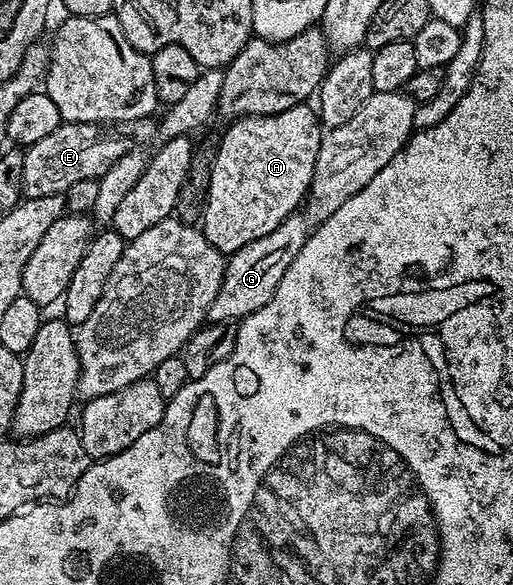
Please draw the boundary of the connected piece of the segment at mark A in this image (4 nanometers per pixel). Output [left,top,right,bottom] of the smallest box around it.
[200,105,324,257]

